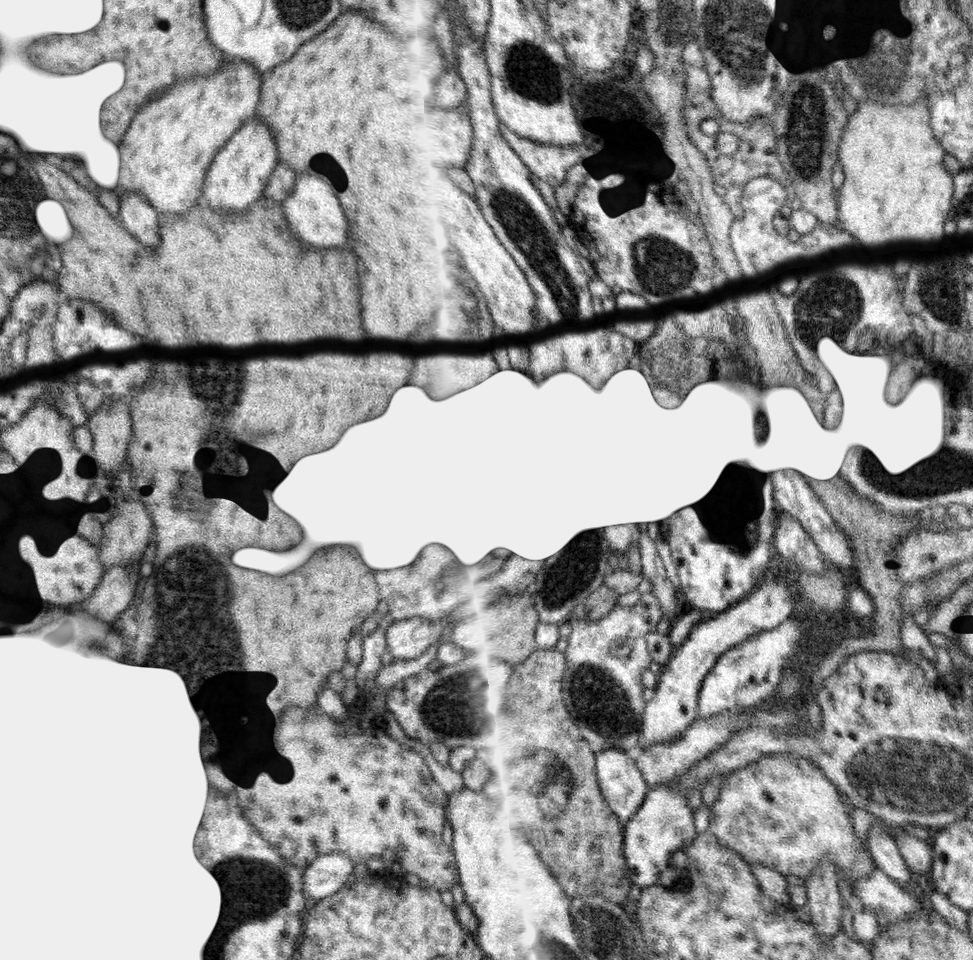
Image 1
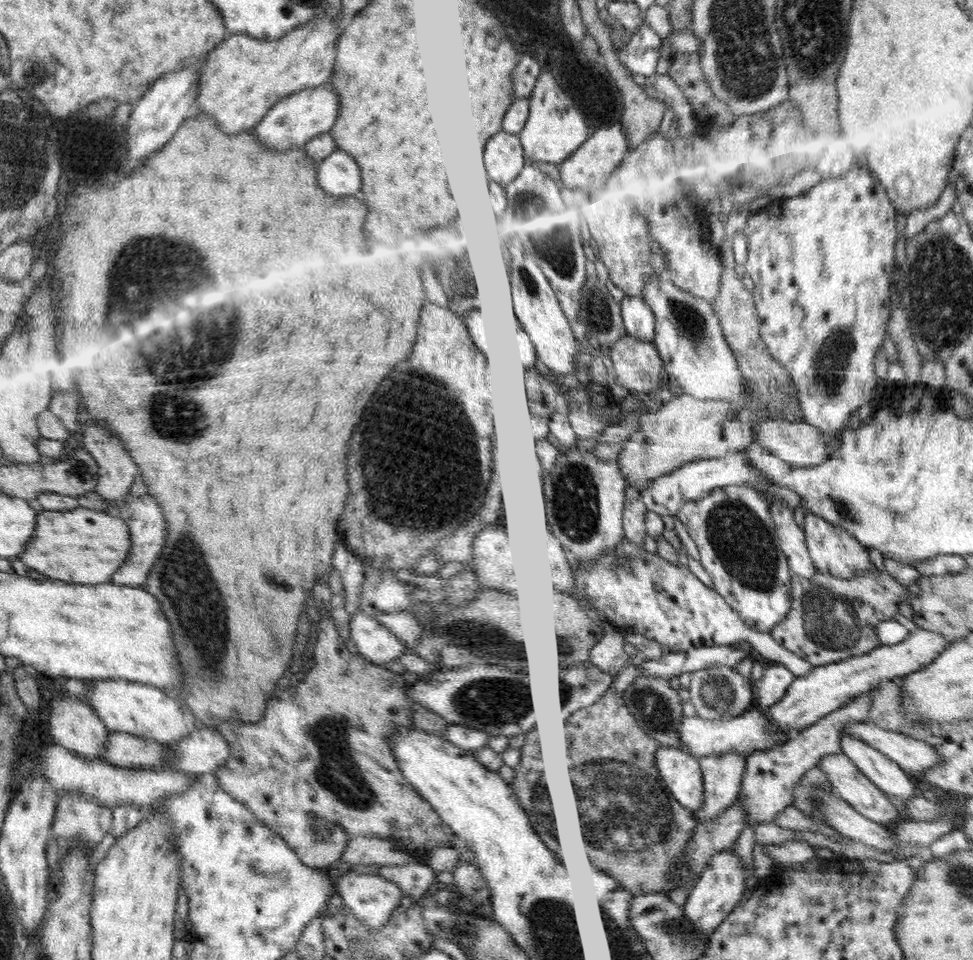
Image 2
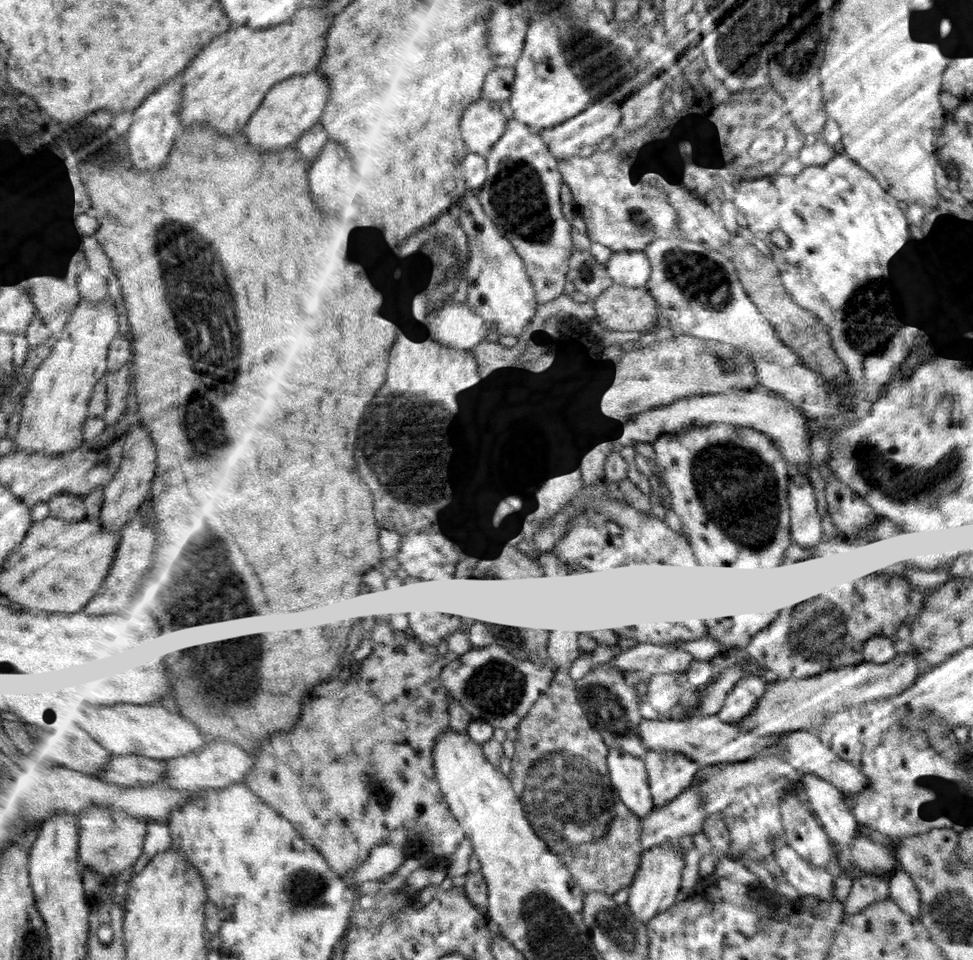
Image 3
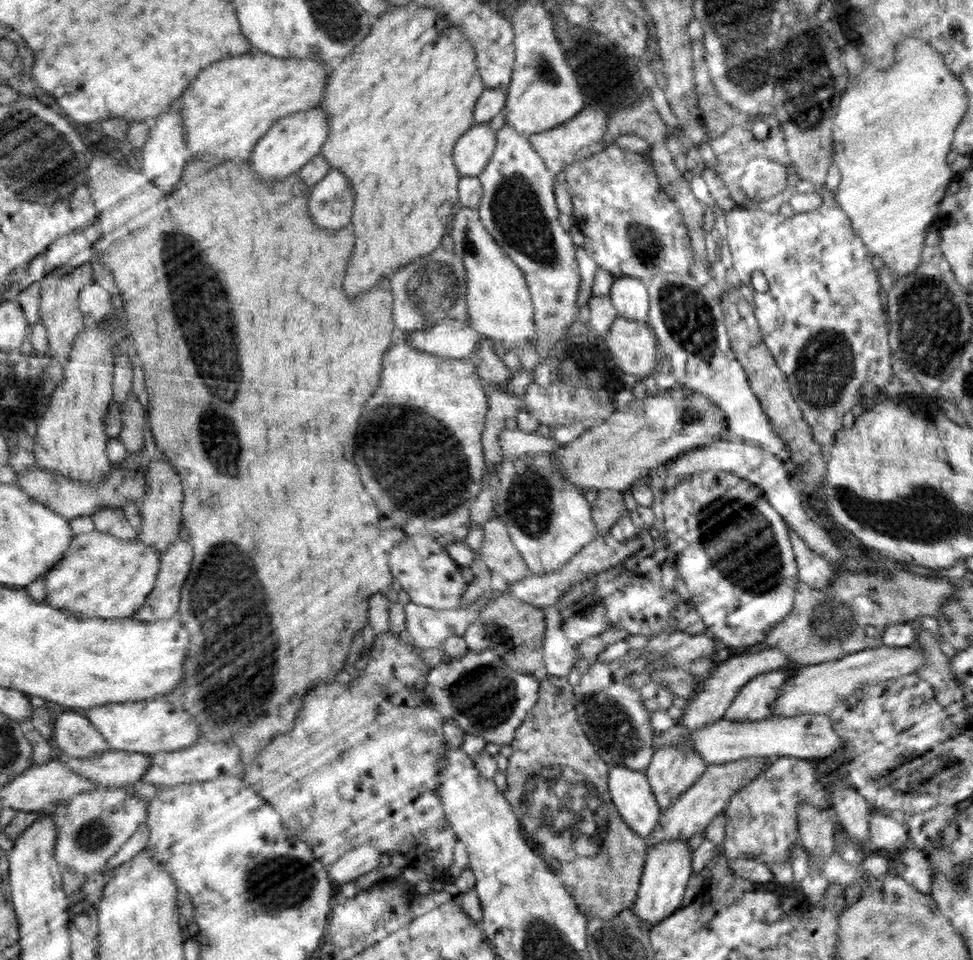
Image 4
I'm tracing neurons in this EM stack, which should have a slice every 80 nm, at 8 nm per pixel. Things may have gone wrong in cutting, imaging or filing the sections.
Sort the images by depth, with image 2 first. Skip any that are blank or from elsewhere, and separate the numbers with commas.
2, 3, 4, 1

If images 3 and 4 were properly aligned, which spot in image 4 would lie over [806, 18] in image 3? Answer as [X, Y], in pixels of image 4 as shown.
[818, 62]

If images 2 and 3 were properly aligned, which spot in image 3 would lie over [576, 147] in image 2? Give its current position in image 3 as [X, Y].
[572, 113]

